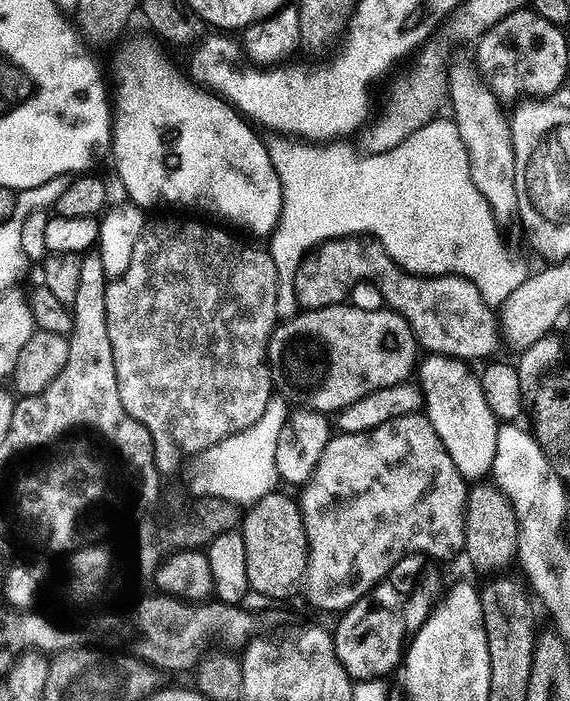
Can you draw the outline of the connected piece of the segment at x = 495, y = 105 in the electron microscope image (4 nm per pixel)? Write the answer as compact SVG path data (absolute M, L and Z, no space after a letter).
M471 63L451 65L448 100L450 108L452 104L451 115L458 126L458 134L462 134L462 146L466 146L466 154L470 158L470 178L474 186L478 186L478 194L486 198L497 224L515 225L520 211L518 186L514 182L514 138L509 113L500 109L503 108L501 101L480 79Z

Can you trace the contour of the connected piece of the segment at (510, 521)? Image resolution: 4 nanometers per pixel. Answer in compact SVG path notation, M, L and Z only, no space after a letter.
M476 482L468 489L468 509L464 512L464 550L476 572L500 574L503 568L513 567L517 559L518 522L506 494L492 482Z

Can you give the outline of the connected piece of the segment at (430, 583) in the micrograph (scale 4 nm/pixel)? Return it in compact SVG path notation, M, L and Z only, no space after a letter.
M432 562L425 564L428 565L413 578L412 584L405 588L395 588L391 579L385 578L362 598L358 598L358 602L345 608L337 619L341 620L332 632L334 650L338 654L338 662L342 662L346 674L353 682L382 680L391 677L391 672L401 667L412 637L416 635L424 619L432 613L441 595L437 565Z

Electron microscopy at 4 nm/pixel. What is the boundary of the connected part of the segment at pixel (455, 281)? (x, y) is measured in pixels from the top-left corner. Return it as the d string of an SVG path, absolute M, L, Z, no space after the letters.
M337 238L325 240L323 244L305 256L304 261L298 266L294 278L294 290L301 309L325 308L331 304L343 304L349 299L348 291L359 280L373 280L376 283L377 290L384 295L383 303L402 318L406 318L417 345L425 353L437 356L455 356L456 359L465 362L480 359L480 361L483 361L493 355L491 352L502 342L498 327L498 316L482 298L482 294L478 294L478 286L474 286L474 282L470 282L461 276L416 276L413 272L407 272L405 268L399 268L379 244L375 242L363 244L360 240L363 239Z

